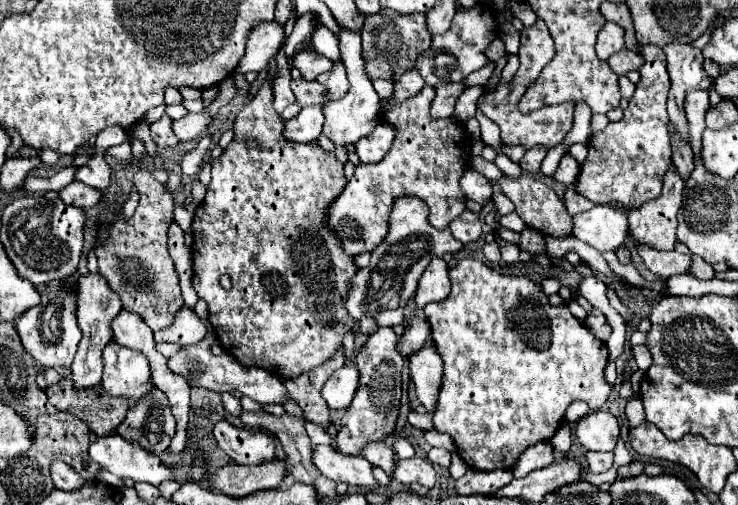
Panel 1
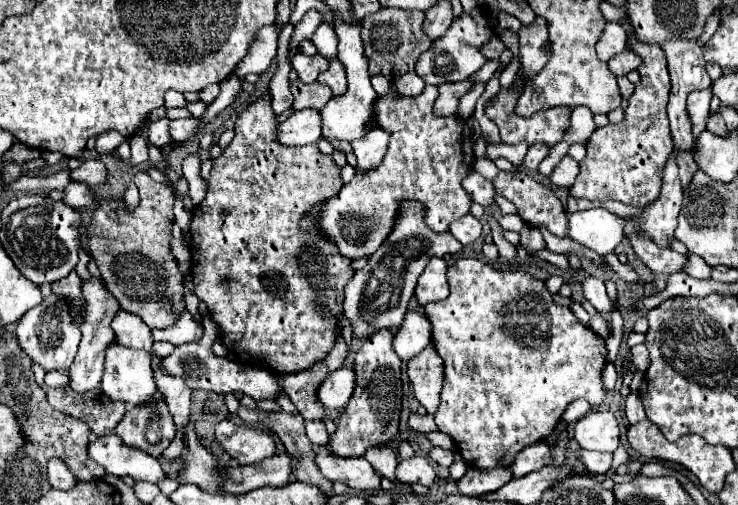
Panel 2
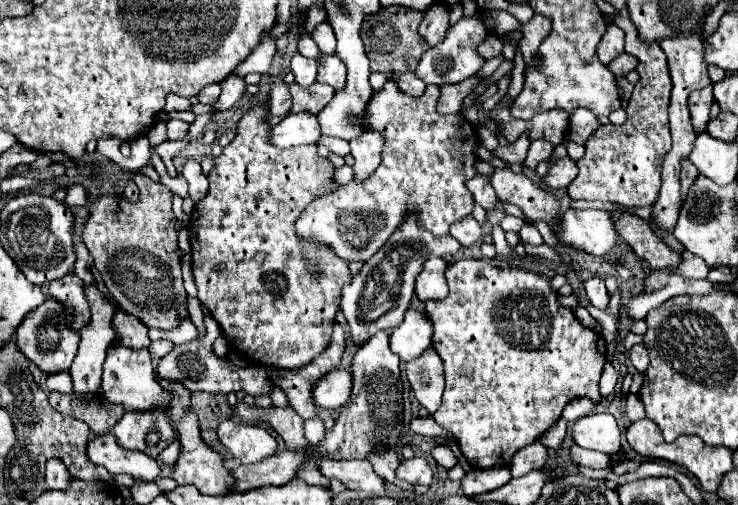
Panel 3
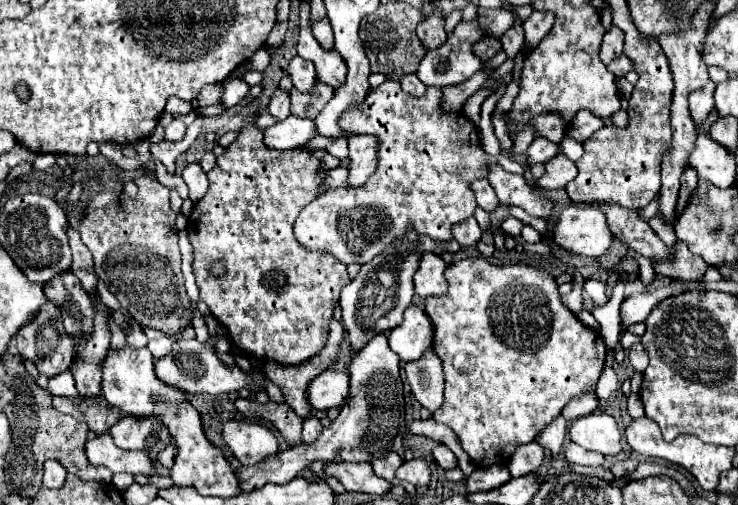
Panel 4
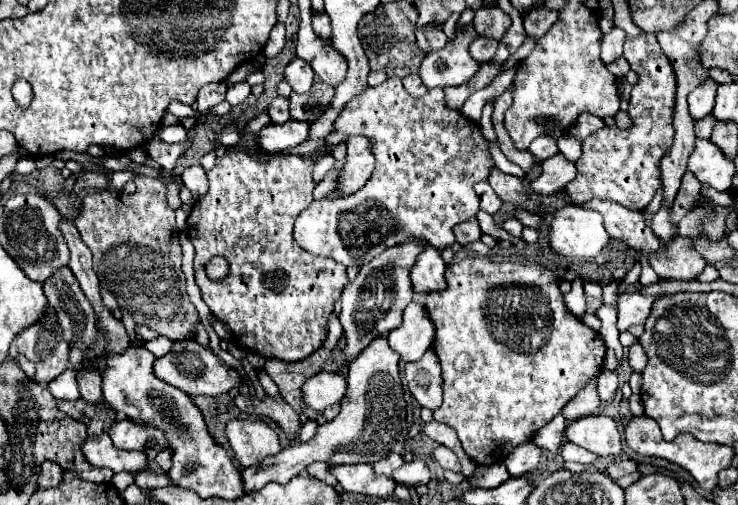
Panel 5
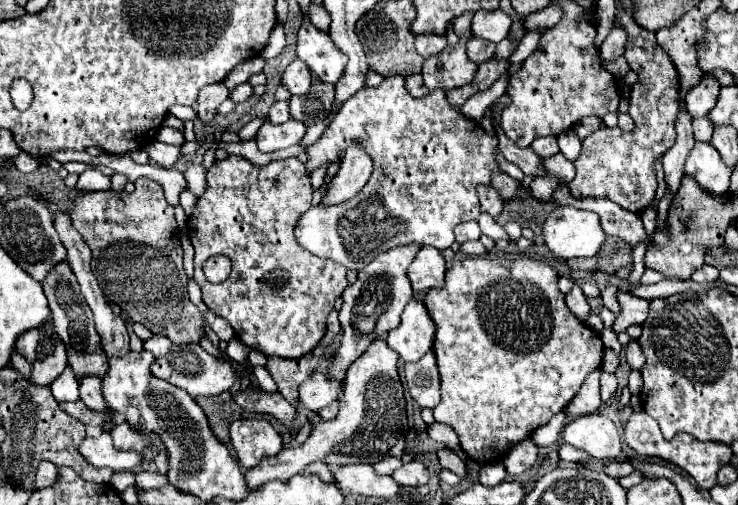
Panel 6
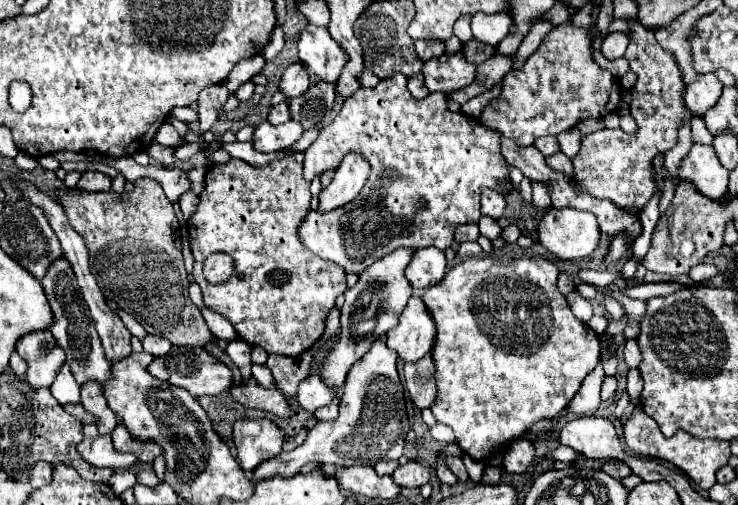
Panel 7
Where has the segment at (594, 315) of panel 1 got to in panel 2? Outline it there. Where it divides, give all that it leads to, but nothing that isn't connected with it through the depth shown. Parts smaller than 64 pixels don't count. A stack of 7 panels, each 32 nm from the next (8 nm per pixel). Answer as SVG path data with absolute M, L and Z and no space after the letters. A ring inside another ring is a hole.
M596 314L596 316L590 318L590 330L592 330L594 334L598 334L600 338L604 338L604 340L610 336L610 328L608 328L606 320L604 320L600 314Z

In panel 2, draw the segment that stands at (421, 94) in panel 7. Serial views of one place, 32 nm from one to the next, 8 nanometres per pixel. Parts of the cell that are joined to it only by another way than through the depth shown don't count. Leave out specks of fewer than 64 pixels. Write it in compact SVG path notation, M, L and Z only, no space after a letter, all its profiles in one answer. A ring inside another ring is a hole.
M406 72L400 80L394 82L398 96L418 96L424 90L424 80L416 72Z

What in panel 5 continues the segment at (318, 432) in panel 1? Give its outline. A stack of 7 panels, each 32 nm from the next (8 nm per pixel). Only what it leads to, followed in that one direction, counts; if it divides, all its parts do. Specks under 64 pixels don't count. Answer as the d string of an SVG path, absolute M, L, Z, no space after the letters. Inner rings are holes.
M309 420L302 425L300 434L298 435L297 441L304 443L312 439L317 431L318 423L314 420Z

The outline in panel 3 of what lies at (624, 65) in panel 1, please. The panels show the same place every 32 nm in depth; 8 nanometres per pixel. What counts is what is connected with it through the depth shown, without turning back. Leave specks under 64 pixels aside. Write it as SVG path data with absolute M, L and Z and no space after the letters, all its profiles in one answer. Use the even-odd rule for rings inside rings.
M622 52L620 56L616 56L612 60L612 64L608 64L608 68L616 74L616 76L624 76L624 70L636 70L638 66L638 60L626 52Z

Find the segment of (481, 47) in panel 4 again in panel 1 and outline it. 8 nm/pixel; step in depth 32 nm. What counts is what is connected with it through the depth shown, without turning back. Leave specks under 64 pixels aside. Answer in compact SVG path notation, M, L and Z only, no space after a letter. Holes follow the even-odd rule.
M498 38L494 44L490 44L488 46L488 52L486 52L486 56L492 60L492 62L498 62L502 56L506 54L506 48L504 48L504 42Z

